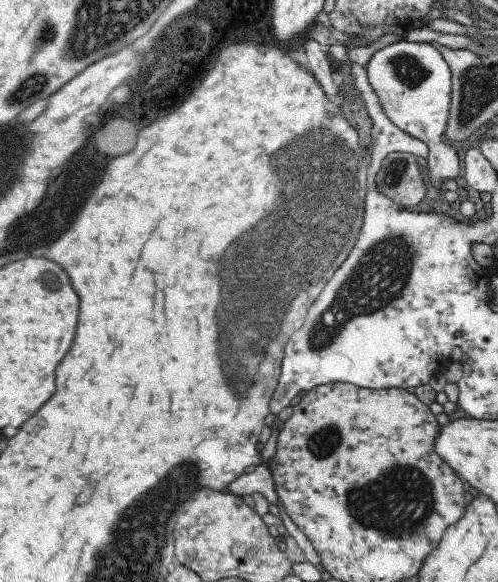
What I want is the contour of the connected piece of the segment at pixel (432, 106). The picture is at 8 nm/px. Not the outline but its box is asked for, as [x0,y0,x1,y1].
[364,39,461,191]

